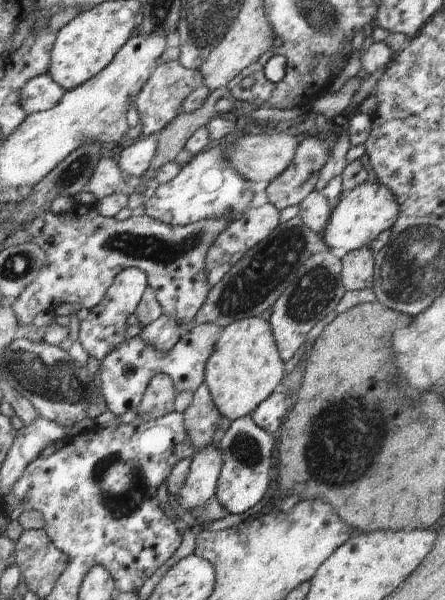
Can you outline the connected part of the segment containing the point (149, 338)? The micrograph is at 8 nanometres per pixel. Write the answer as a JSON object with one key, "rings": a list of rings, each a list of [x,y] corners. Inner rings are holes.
{"rings":[[[160,315],[154,322],[142,326],[140,338],[160,352],[168,352],[178,342],[185,329],[172,316]]]}

